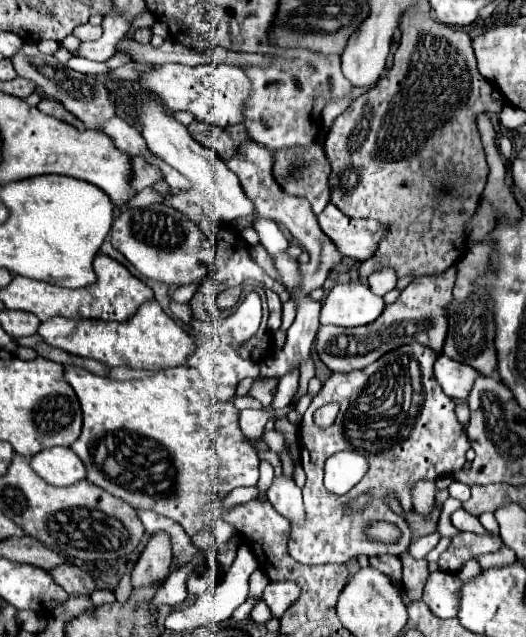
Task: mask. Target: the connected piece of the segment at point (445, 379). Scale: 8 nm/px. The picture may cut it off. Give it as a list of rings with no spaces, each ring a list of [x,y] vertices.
[[[444,353],[438,355],[434,363],[434,375],[446,395],[452,399],[464,401],[474,385],[474,381],[480,377],[480,373],[474,367],[466,367],[466,363],[448,359]]]

